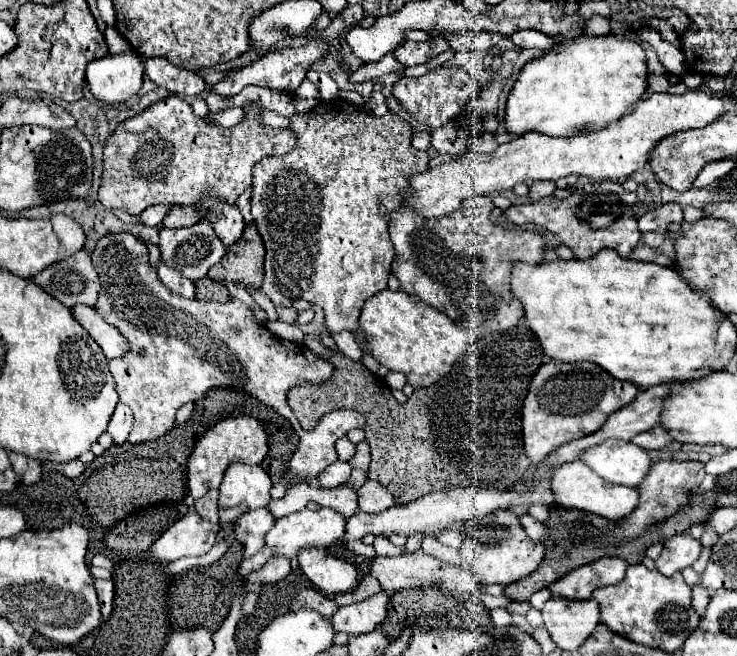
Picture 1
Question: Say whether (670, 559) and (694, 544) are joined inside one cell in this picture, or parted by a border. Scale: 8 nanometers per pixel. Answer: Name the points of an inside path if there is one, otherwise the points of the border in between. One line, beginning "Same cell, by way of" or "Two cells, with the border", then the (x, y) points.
Same cell, by way of (682, 549)

